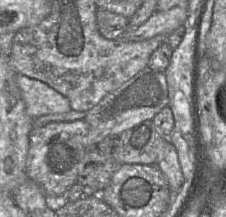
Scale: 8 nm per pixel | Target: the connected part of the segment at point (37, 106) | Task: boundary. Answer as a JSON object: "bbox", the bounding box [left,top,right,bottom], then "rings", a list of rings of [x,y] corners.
{"bbox":[16,74,72,118],"rings":[[[17,74],[16,81],[25,102],[26,112],[30,117],[37,118],[72,110],[68,98],[46,83],[23,74]]]}

